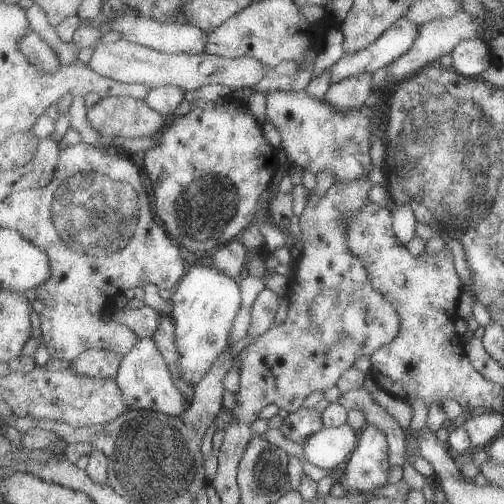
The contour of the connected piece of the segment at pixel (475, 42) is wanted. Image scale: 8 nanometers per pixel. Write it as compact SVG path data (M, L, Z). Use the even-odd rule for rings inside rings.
M481 38L461 42L451 53L452 69L466 77L480 77L495 61L491 47Z

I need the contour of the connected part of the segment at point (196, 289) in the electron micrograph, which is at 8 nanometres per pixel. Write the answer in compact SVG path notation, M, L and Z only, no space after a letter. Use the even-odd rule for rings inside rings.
M197 264L183 276L182 282L171 293L171 298L181 374L185 382L197 385L211 370L211 366L214 366L219 354L227 349L231 328L242 306L242 288L234 278L223 274L223 270L215 264Z

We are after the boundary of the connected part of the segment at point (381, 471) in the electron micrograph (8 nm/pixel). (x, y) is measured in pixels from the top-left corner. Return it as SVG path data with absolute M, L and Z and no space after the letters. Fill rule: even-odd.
M368 424L360 432L357 445L345 464L344 479L341 481L353 492L373 492L389 480L391 472L390 443L381 428Z

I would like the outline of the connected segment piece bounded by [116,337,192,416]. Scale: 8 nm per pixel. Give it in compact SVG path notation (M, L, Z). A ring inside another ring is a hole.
M153 337L140 338L135 348L124 356L116 382L123 390L123 402L127 404L129 410L155 410L170 416L181 416L192 404L187 402L183 392L175 386L170 367Z

